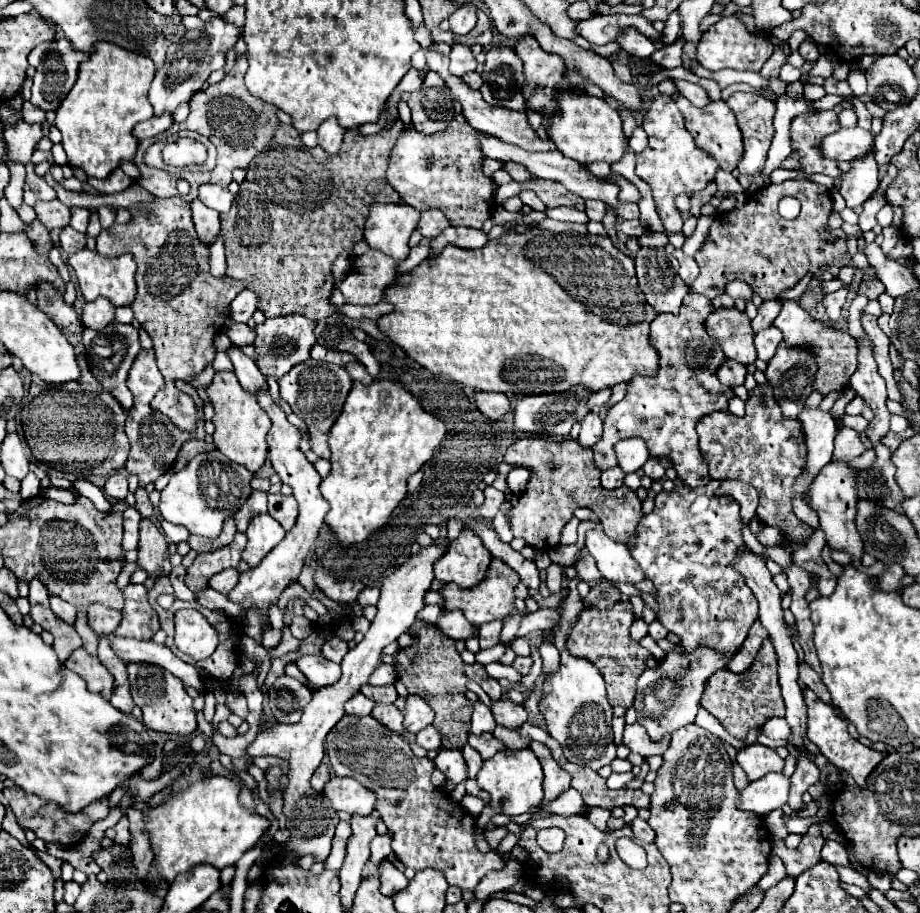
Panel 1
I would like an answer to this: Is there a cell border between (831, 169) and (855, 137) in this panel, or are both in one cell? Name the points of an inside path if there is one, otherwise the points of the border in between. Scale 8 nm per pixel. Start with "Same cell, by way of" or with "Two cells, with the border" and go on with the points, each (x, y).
Two cells, with the border (837, 163), (822, 156), (821, 143), (826, 136), (841, 128)

